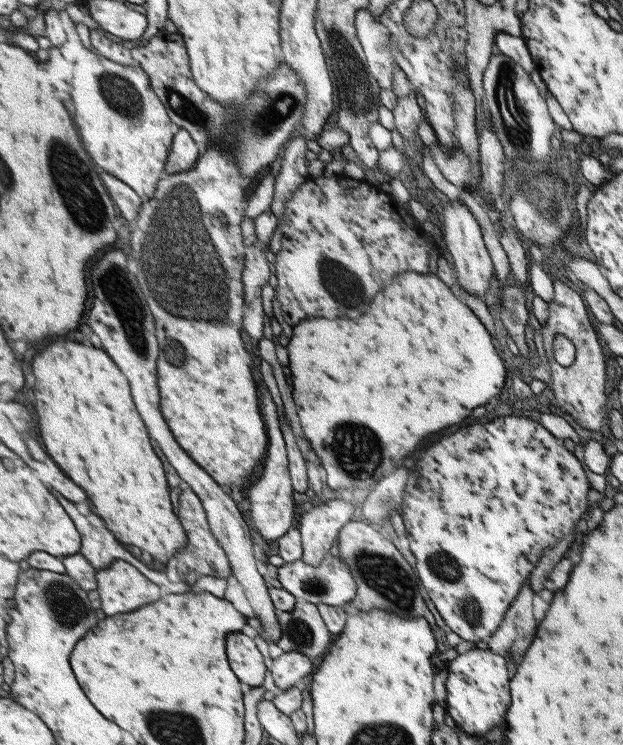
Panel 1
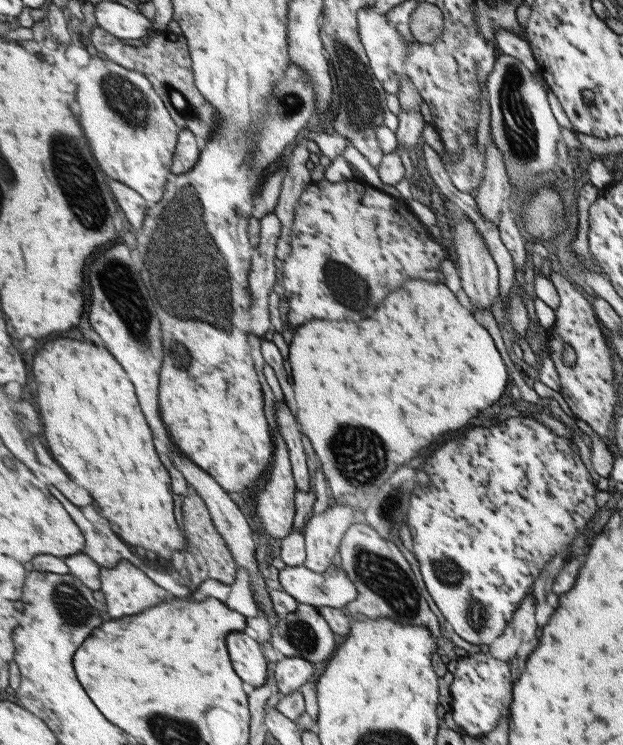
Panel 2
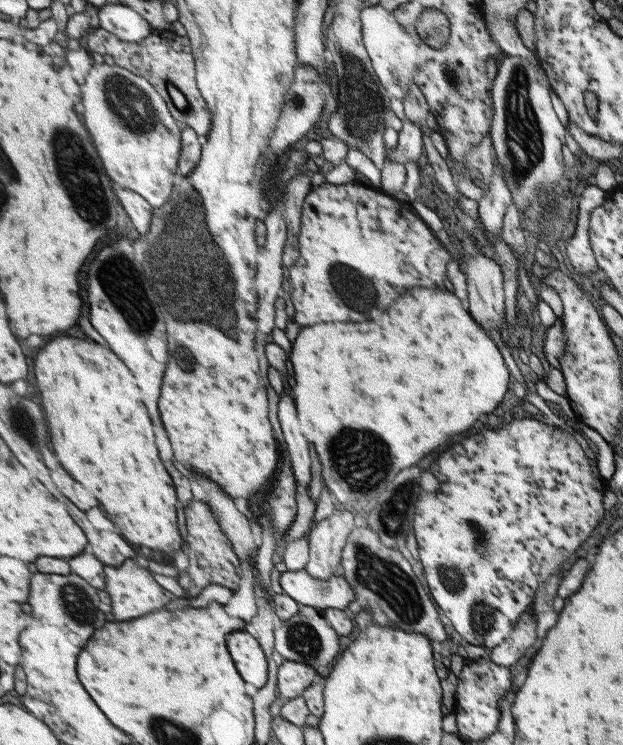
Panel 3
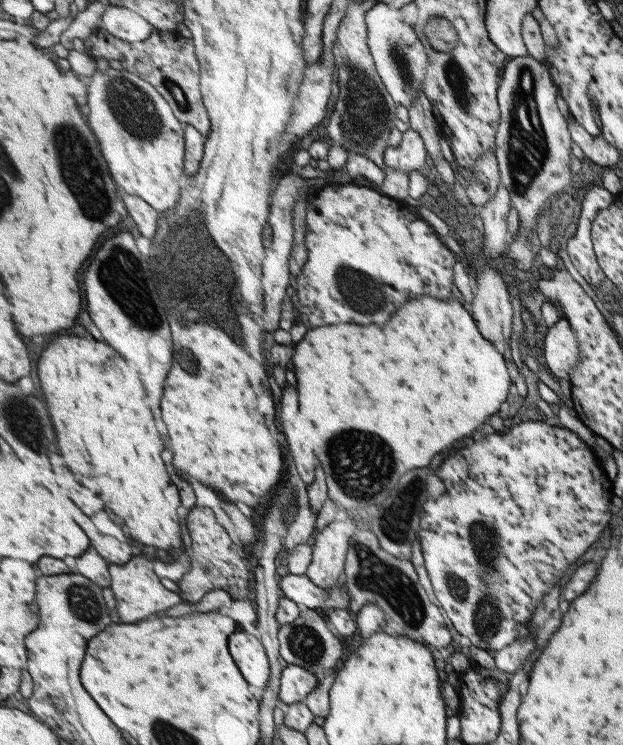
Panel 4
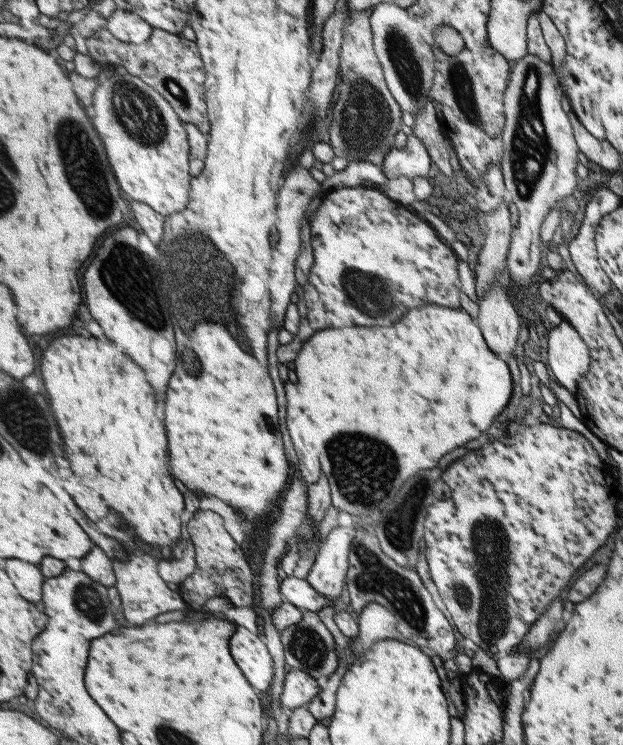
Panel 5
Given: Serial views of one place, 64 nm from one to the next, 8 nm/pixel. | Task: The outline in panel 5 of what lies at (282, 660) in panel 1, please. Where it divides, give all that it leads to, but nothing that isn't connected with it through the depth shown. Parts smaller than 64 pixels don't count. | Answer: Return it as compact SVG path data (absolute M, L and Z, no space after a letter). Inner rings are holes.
M291 669L286 673L284 679L279 706L286 712L306 706L306 703L318 693L319 689L313 676L302 670Z

